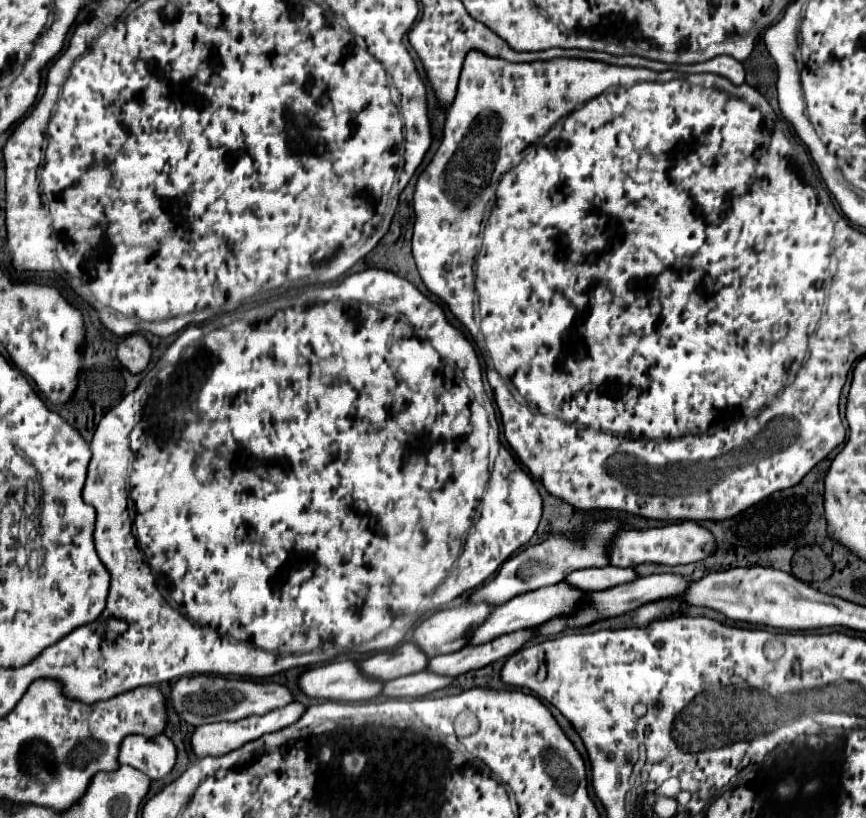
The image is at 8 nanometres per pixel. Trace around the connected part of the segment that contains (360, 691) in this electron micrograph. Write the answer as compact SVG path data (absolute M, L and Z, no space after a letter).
M344 660L304 670L298 676L298 688L308 698L364 702L378 696L382 684L366 678L352 660Z

